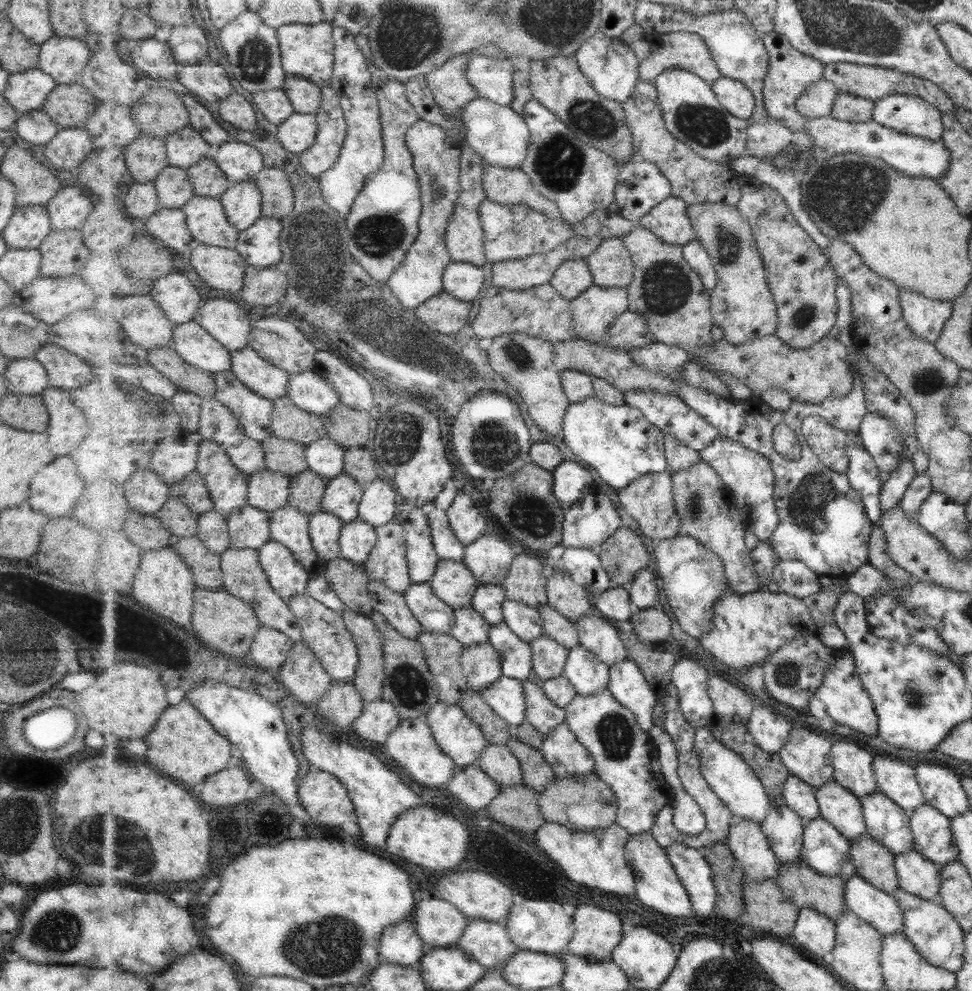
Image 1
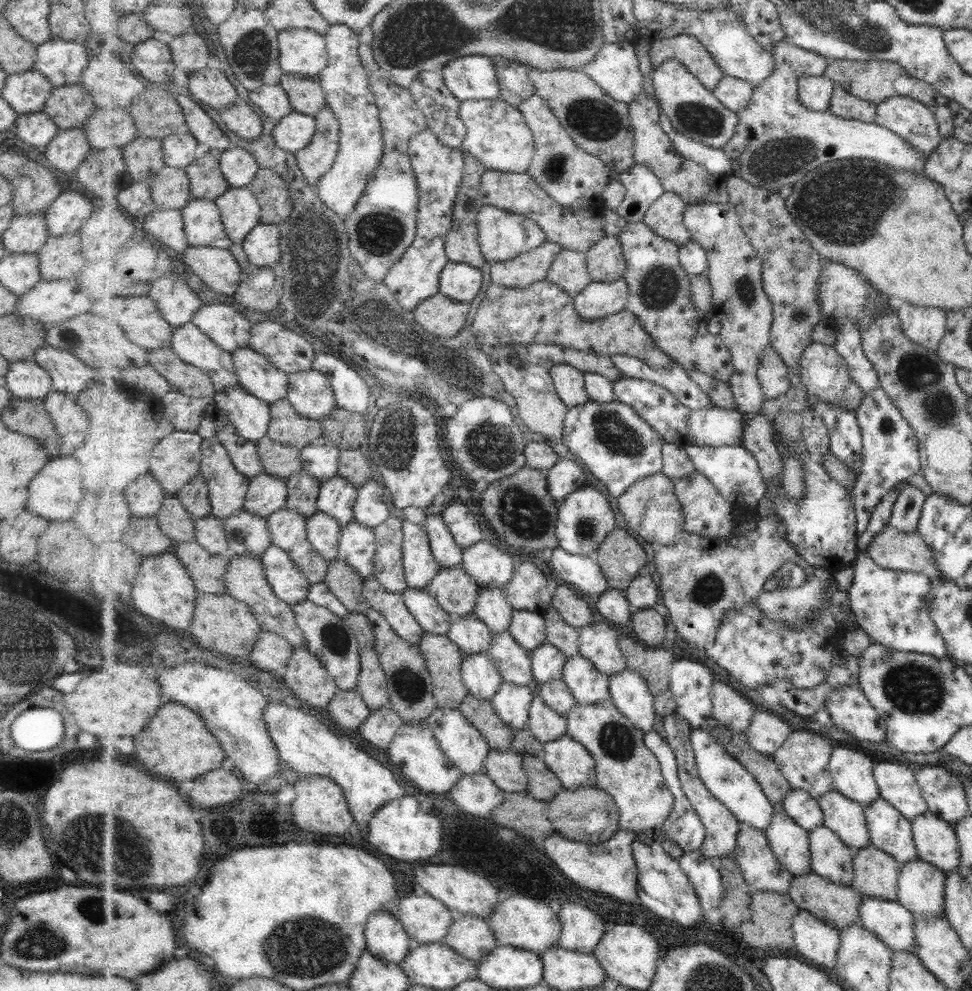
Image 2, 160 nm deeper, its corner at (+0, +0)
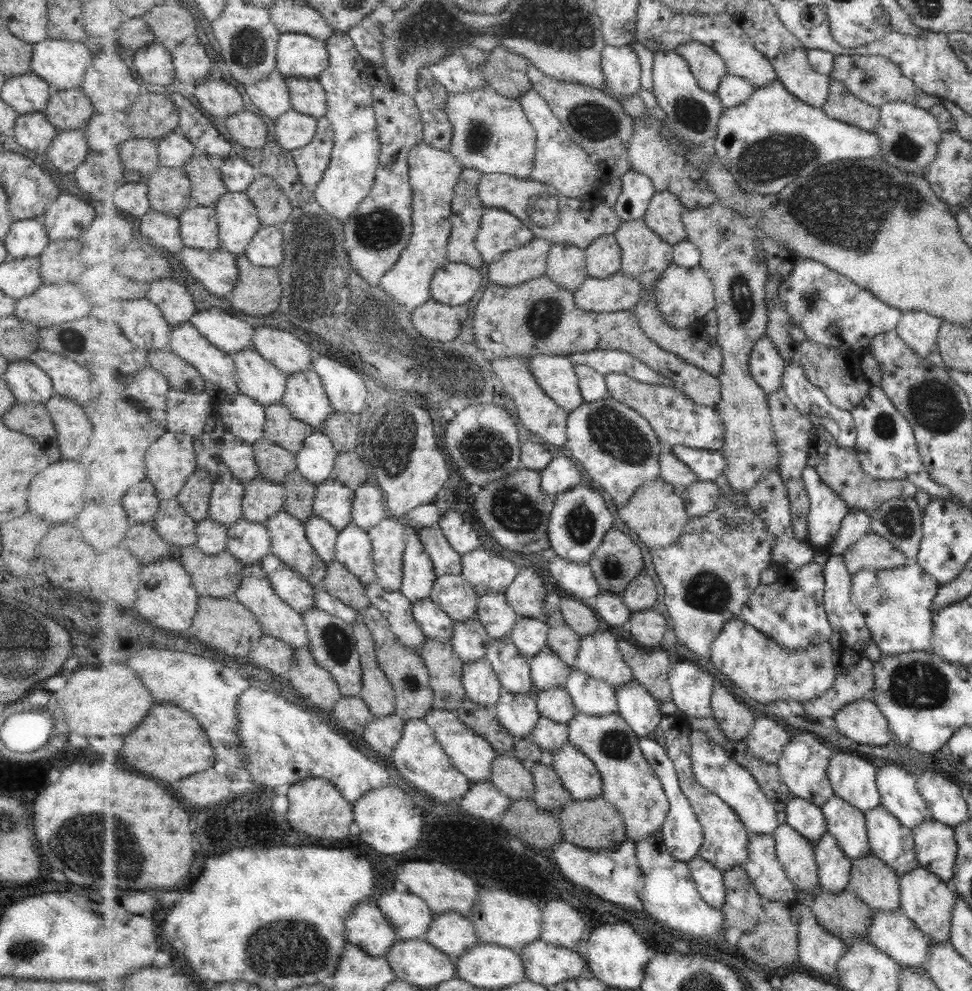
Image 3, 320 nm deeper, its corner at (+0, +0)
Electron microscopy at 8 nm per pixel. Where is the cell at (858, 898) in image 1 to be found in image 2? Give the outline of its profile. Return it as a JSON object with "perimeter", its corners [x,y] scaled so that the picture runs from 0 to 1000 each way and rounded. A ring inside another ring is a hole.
{"perimeter":[[[890,902],[885,921],[885,932],[892,938],[899,939],[919,961],[939,958],[939,924],[923,908],[910,908]]]}

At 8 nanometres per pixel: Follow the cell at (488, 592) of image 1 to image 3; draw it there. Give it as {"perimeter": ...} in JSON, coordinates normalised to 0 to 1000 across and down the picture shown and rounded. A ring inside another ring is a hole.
{"perimeter":[[[503,598],[493,604],[492,624],[508,646],[524,643],[535,622],[526,612],[521,598]]]}

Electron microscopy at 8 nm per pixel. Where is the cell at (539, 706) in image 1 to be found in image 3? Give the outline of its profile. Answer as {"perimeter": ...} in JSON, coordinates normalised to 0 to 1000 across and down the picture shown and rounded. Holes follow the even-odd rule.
{"perimeter":[[[558,723],[545,745],[563,760],[573,760],[586,749],[586,734]]]}

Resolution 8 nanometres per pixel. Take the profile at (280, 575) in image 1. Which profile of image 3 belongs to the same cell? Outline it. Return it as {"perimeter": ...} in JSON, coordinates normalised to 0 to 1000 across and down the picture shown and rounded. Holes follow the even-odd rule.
{"perimeter":[[[281,558],[271,563],[269,568],[283,597],[295,609],[309,618],[325,613],[324,593],[308,576],[295,571]]]}

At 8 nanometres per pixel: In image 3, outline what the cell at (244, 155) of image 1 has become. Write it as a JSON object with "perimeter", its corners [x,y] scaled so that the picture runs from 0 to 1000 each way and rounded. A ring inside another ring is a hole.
{"perimeter":[[[238,156],[229,160],[225,170],[228,173],[229,182],[238,194],[254,194],[262,184],[267,174],[254,160]]]}

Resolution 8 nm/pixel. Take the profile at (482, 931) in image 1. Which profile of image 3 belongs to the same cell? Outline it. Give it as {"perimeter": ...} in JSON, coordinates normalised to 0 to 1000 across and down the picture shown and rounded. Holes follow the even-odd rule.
{"perimeter":[[[466,920],[449,923],[436,948],[468,970],[495,952],[488,930],[480,923]]]}

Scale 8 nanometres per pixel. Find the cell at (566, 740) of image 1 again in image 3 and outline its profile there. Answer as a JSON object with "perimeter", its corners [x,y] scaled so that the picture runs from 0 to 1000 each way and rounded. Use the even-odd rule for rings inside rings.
{"perimeter":[[[583,750],[570,763],[569,773],[592,808],[620,804],[620,786],[615,774],[596,754]]]}

